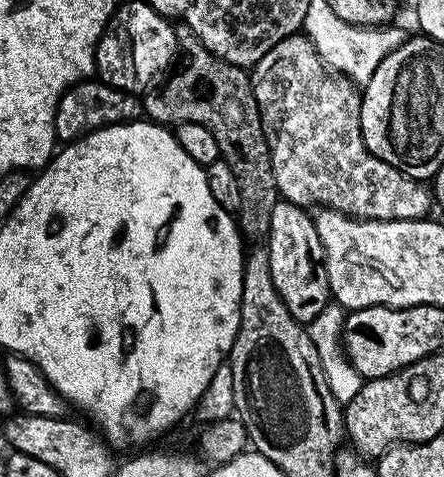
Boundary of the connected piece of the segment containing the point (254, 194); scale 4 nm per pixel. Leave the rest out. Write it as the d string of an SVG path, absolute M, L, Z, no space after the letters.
M177 25L175 31L178 57L167 77L143 95L144 114L157 124L197 122L218 140L220 157L230 172L234 172L234 180L238 180L238 229L245 239L263 239L270 228L278 191L249 71L214 56L188 26Z

